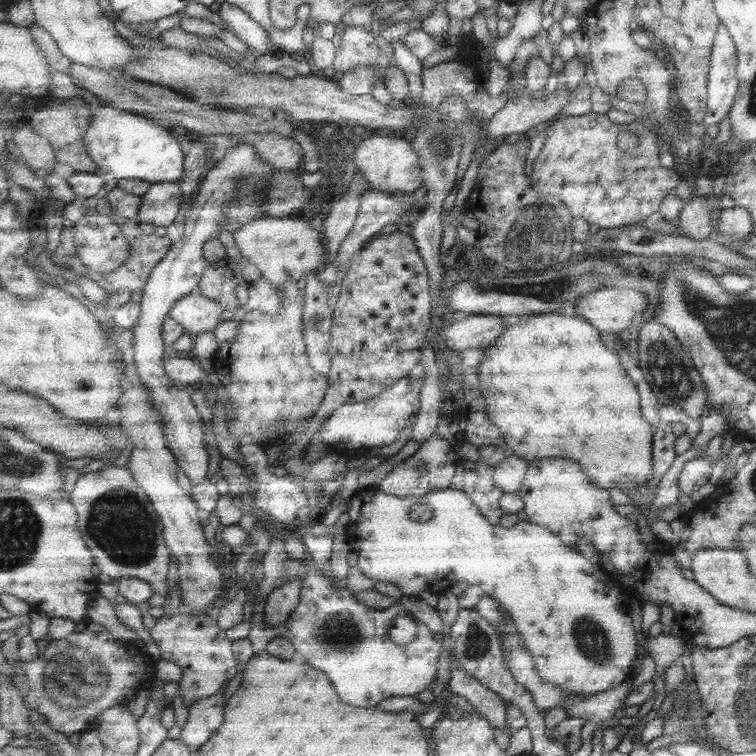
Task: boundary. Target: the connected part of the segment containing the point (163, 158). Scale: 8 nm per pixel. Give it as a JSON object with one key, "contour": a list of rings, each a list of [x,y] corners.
{"contour":[[[80,87],[90,110],[94,110],[93,123],[85,136],[92,158],[100,166],[100,173],[107,177],[140,180],[154,183],[179,183],[186,174],[187,154],[182,150],[180,140],[158,122],[142,115],[102,103],[94,93]]]}

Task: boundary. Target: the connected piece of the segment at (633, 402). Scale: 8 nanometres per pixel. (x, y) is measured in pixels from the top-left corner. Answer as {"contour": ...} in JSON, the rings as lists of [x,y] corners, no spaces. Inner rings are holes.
{"contour":[[[542,314],[529,316],[528,322],[509,322],[505,328],[506,332],[500,336],[500,340],[494,344],[494,348],[486,350],[484,354],[484,362],[478,364],[480,368],[477,374],[480,374],[481,391],[486,405],[486,414],[489,421],[496,425],[505,440],[505,448],[508,452],[516,455],[518,458],[527,460],[536,460],[538,458],[567,458],[579,464],[583,473],[589,478],[592,484],[596,484],[604,490],[612,490],[618,488],[629,497],[639,486],[647,484],[649,476],[653,471],[652,447],[653,434],[655,429],[653,426],[642,418],[640,414],[640,398],[636,392],[634,382],[628,378],[628,374],[622,370],[618,356],[614,352],[610,352],[602,342],[600,342],[600,334],[592,324],[588,323],[584,318],[579,316],[566,317],[560,314]]]}

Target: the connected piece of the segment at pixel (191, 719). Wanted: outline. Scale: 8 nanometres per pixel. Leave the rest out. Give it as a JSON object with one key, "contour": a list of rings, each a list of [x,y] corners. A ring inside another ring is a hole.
{"contour":[[[220,689],[214,696],[199,700],[189,708],[187,723],[180,738],[191,746],[195,753],[210,742],[225,721],[226,689]]]}

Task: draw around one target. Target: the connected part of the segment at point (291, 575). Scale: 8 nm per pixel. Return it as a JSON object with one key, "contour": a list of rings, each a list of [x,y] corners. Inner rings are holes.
{"contour":[[[286,560],[286,570],[282,576],[282,584],[294,581],[296,575],[304,568],[302,588],[300,588],[300,601],[292,614],[285,620],[284,635],[292,642],[298,660],[303,660],[310,667],[320,670],[332,683],[340,700],[348,706],[356,708],[374,708],[382,700],[366,700],[366,698],[392,698],[392,696],[414,696],[418,692],[430,689],[436,682],[438,659],[444,652],[442,643],[435,640],[435,633],[420,621],[416,620],[418,632],[416,638],[406,645],[396,645],[388,638],[386,628],[392,624],[393,618],[398,615],[408,615],[407,610],[399,603],[388,608],[378,610],[361,605],[344,585],[333,582],[325,572],[312,566],[307,560],[308,566],[302,566],[297,560]]]}

